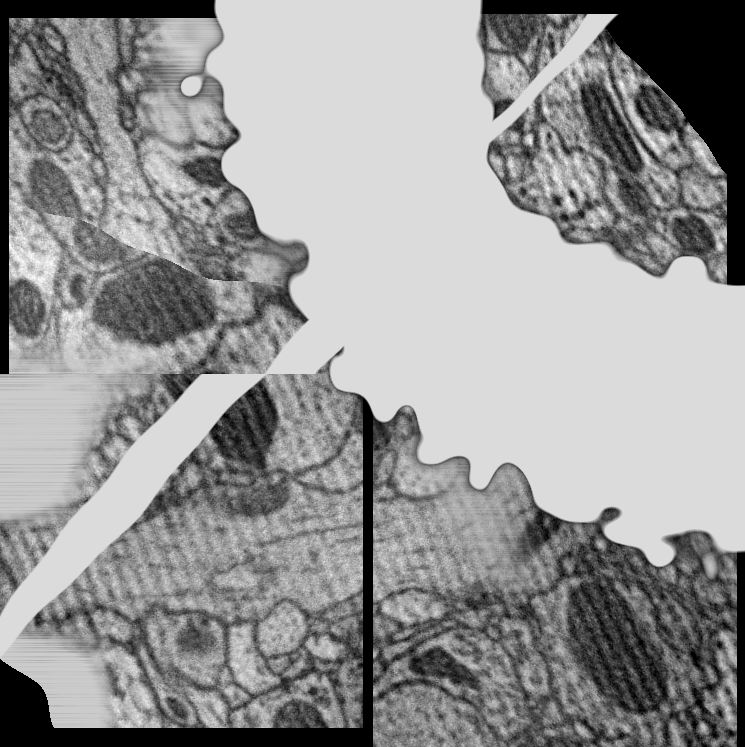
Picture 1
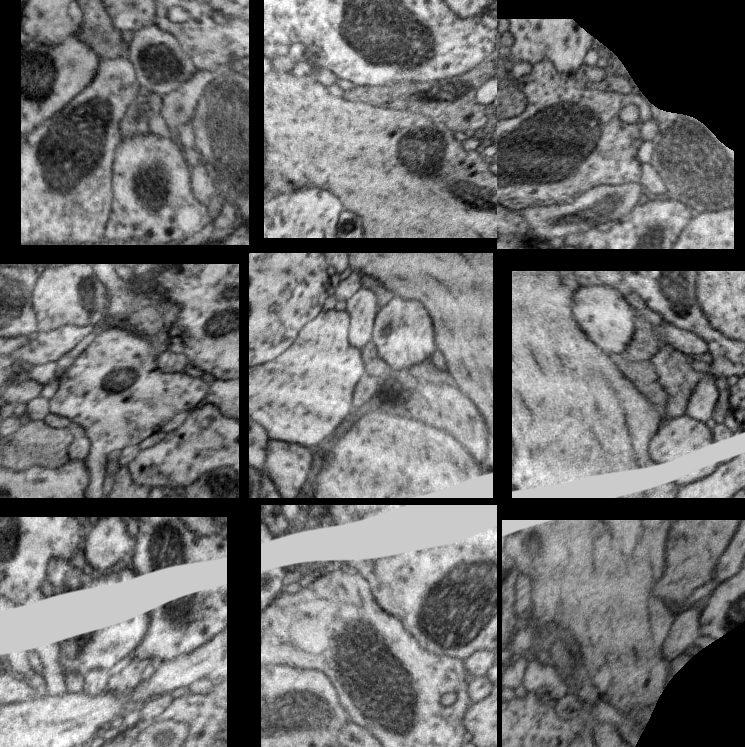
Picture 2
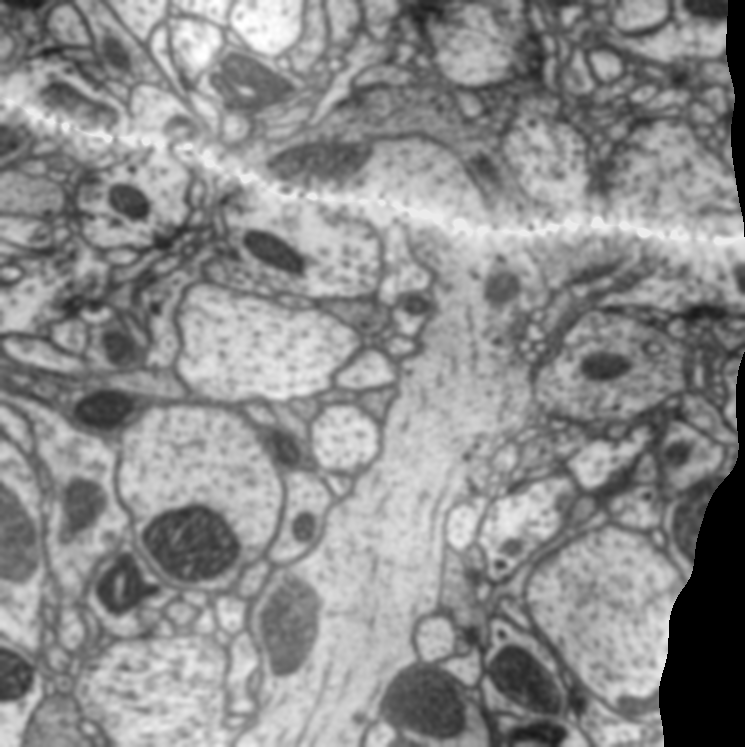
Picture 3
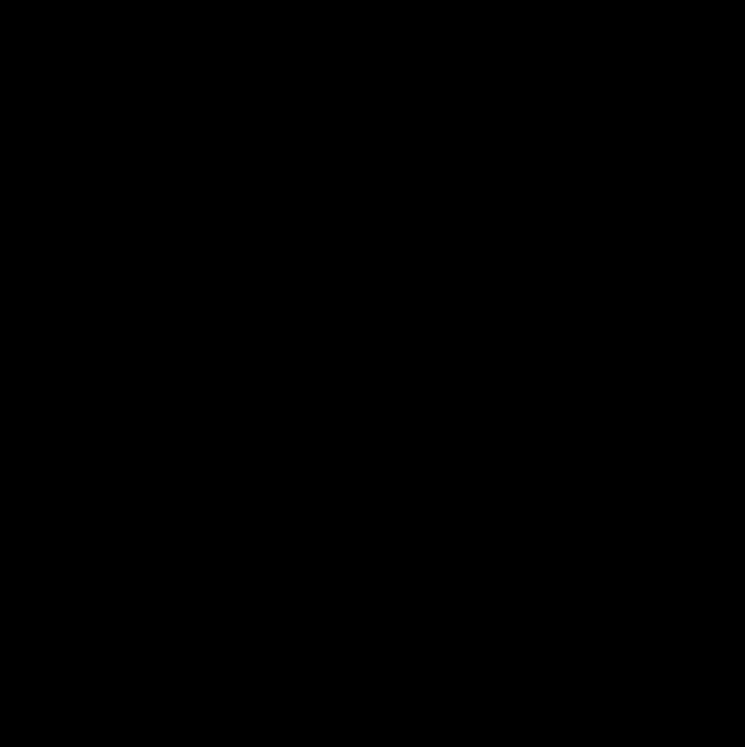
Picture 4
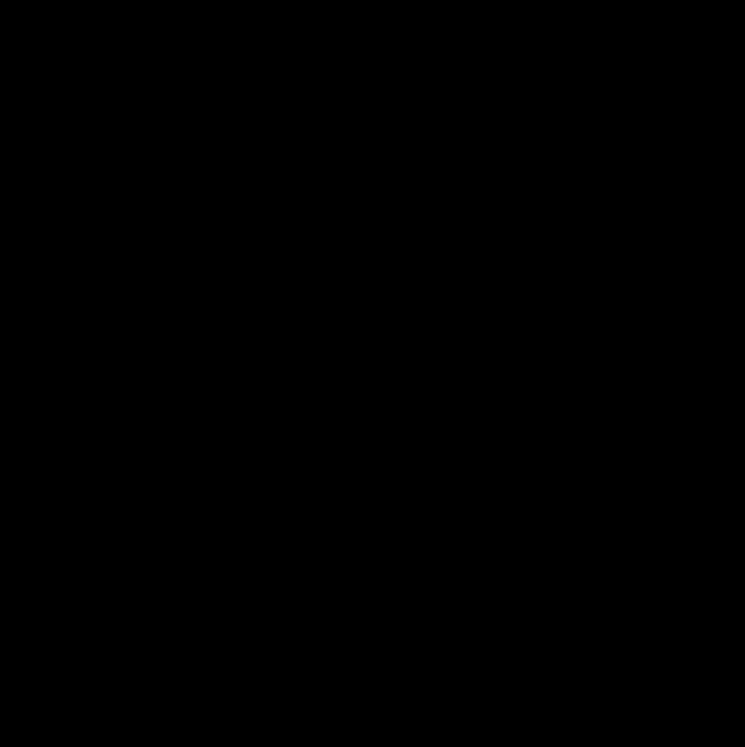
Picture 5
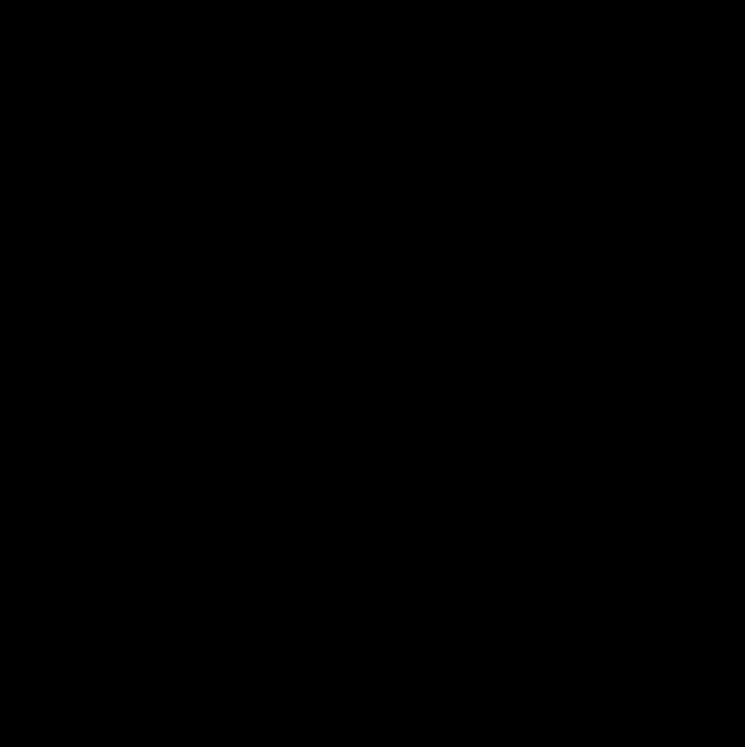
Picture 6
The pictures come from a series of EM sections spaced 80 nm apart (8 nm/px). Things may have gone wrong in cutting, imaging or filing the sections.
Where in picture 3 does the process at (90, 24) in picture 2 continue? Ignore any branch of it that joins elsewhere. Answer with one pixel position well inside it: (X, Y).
(311, 45)

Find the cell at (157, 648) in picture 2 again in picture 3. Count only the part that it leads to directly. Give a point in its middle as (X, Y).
(71, 335)

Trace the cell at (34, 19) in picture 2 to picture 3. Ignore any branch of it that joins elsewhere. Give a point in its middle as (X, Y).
(267, 14)

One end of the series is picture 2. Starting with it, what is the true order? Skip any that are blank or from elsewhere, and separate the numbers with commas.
2, 1, 3

